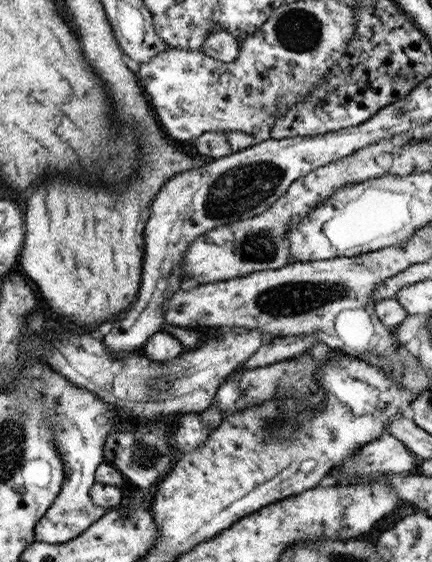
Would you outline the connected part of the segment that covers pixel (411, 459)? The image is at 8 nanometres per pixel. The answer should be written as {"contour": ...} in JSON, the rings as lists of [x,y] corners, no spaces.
{"contour":[[[387,433],[380,435],[380,439],[366,444],[356,456],[332,467],[320,486],[334,487],[334,483],[338,481],[356,479],[356,476],[368,476],[373,473],[406,473],[414,466],[416,466],[416,456],[412,455],[398,438]]]}

